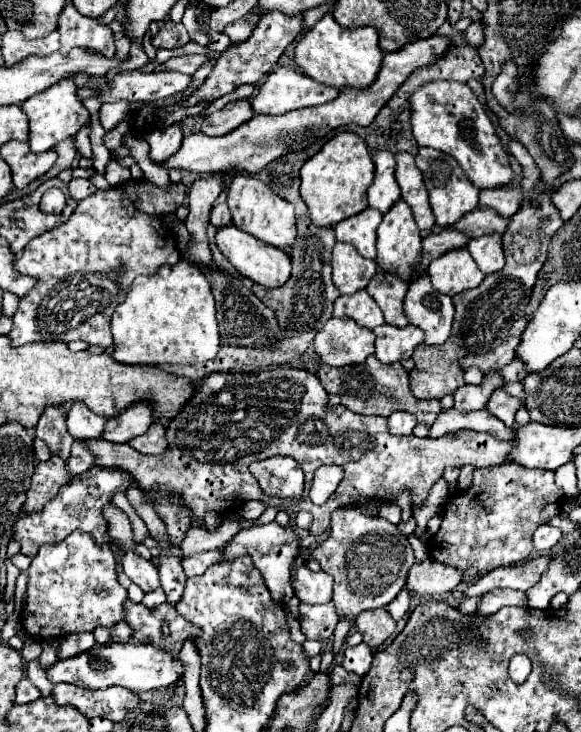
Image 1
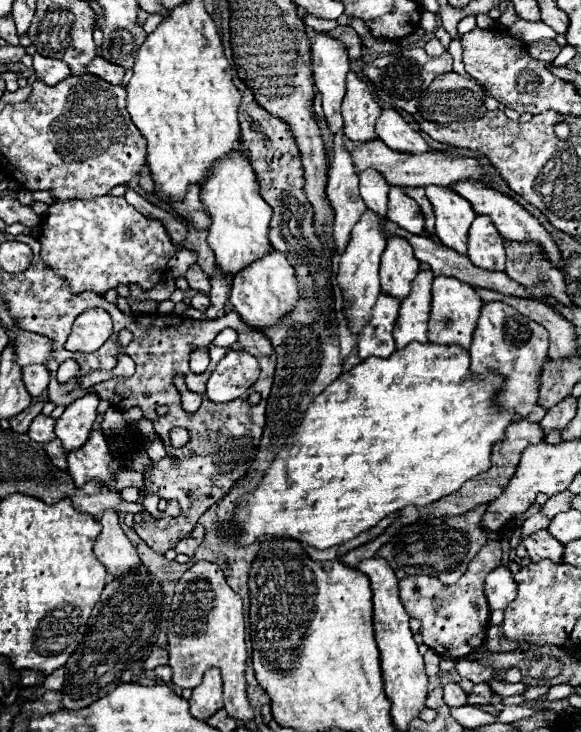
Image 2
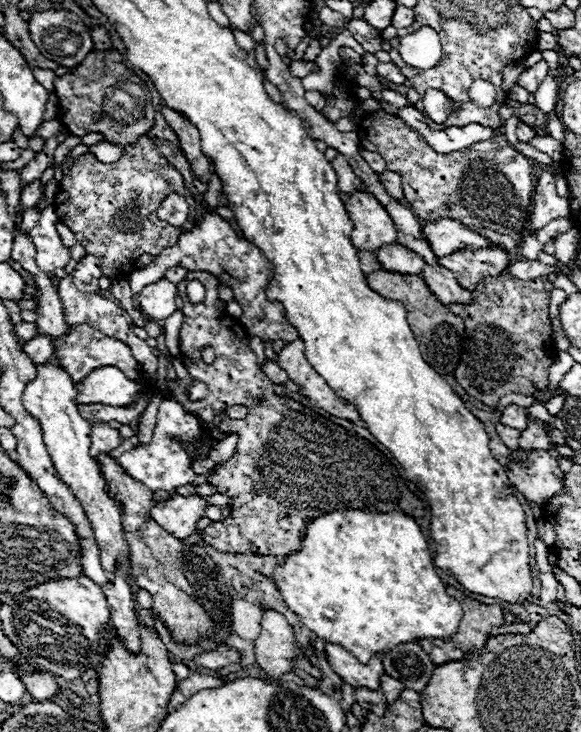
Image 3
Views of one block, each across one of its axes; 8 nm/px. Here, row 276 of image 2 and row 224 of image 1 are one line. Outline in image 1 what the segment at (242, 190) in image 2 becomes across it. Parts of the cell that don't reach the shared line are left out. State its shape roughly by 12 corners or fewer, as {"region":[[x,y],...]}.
{"region":[[234,224],[216,246],[244,278],[280,288],[290,256],[260,244]]}

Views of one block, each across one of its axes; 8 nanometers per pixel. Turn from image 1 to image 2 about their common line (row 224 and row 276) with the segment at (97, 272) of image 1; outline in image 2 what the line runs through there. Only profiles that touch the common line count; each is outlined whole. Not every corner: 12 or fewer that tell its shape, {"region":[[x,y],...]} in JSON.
{"region":[[124,198],[52,204],[42,262],[72,294],[152,290],[174,248]]}

